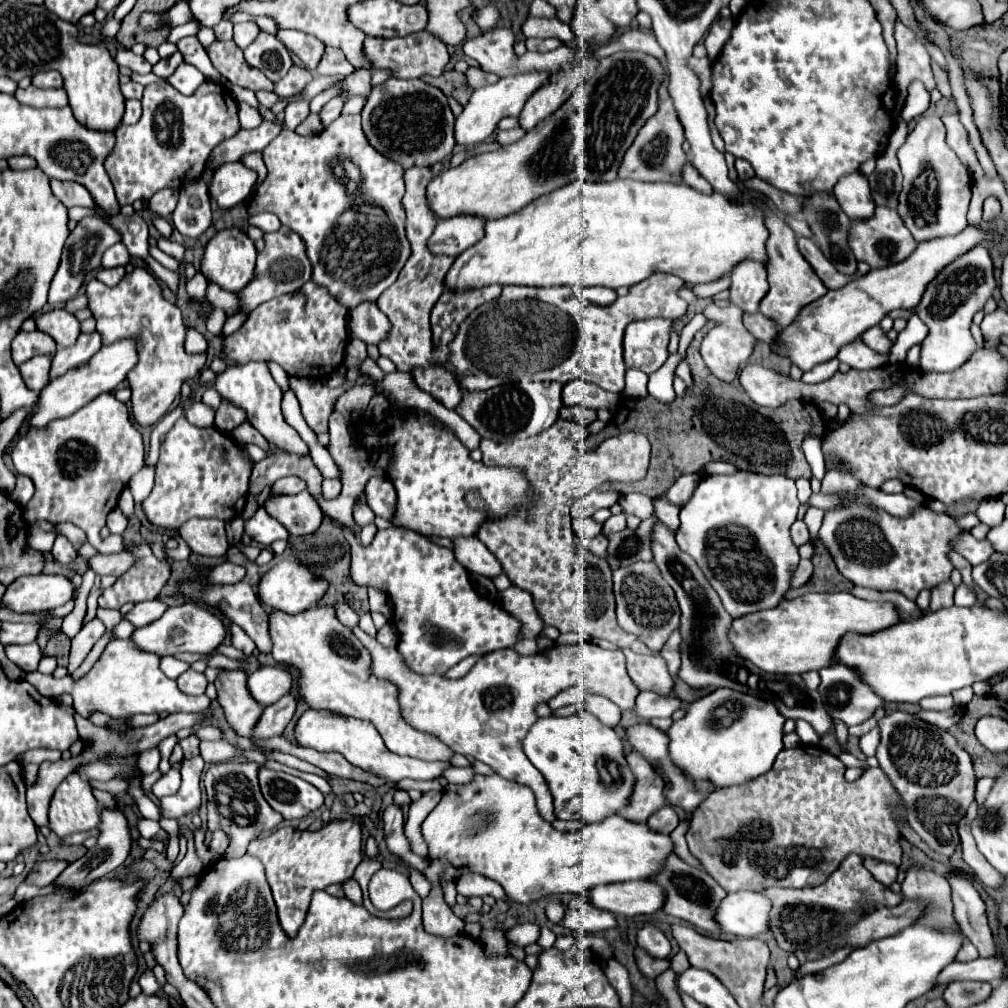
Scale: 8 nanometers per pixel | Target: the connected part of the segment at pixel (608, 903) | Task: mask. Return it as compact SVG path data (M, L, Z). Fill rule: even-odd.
M623 881L623 883L607 883L595 885L589 889L587 897L575 895L565 905L567 911L579 909L583 901L589 901L597 909L605 909L617 915L647 915L655 913L663 905L663 891L655 887L651 881Z

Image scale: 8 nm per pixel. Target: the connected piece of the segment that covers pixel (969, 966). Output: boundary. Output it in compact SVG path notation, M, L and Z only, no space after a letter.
M989 957L989 959L975 959L969 963L959 963L953 961L949 963L937 977L935 987L939 985L947 985L953 981L999 981L1003 977L1003 963L999 963L999 959Z

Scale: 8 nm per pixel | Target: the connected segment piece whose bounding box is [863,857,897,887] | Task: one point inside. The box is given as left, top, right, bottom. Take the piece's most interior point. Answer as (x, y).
(886, 873)

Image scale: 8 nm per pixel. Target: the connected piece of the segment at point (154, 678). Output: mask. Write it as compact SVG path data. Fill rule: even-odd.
M113 639L107 643L103 655L99 661L91 667L89 673L85 673L79 679L73 679L73 675L65 675L57 679L55 675L45 675L39 671L31 671L25 675L25 679L45 697L57 699L63 693L69 693L73 697L75 707L87 707L85 715L89 711L101 711L111 717L107 729L113 733L123 735L129 727L127 721L131 715L137 713L197 713L209 707L211 699L207 695L187 695L183 693L173 679L161 673L159 669L159 655L139 651L129 639Z

